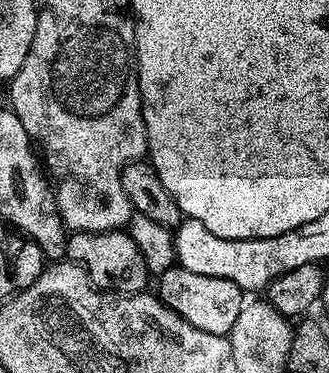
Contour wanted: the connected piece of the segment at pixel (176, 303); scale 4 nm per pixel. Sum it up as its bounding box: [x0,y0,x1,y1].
[156,265,244,336]

